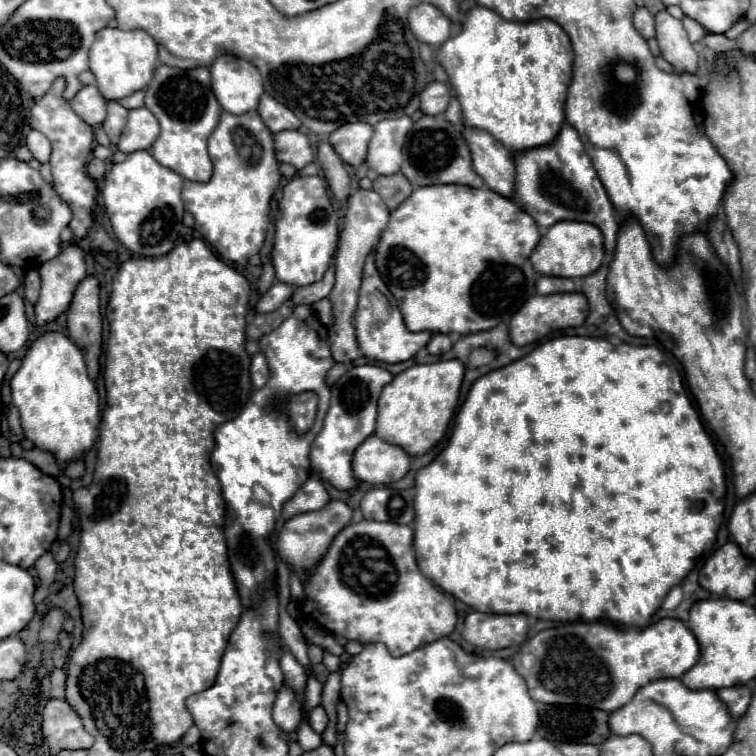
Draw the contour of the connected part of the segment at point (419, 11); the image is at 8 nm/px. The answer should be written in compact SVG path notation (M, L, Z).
M420 3L410 9L408 13L408 25L414 37L434 49L444 43L444 39L450 39L452 33L452 23L450 19L430 3Z

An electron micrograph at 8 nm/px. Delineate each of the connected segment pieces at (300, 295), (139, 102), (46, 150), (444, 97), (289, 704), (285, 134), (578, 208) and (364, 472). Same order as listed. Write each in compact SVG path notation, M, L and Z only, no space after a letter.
M330 265L330 269L324 273L324 279L318 281L318 283L312 283L308 287L296 287L294 289L294 295L292 295L292 303L294 305L312 305L324 297L328 297L328 293L332 291L334 287L334 265Z
M136 91L136 93L132 93L132 95L124 97L124 99L120 99L118 103L120 103L122 107L126 107L126 109L136 109L136 107L144 107L144 91Z
M30 131L26 145L32 151L34 159L38 159L40 163L48 163L50 153L52 153L52 145L48 143L48 139L44 135L40 135L40 131Z
M430 83L424 91L422 91L422 103L420 103L420 111L424 115L442 115L448 107L450 101L450 91L446 83Z
M282 687L274 703L274 723L284 733L296 733L300 727L300 721L302 721L300 701L288 687Z
M280 131L274 135L274 143L276 143L276 159L280 163L296 167L298 171L314 159L310 141L300 131Z
M564 125L554 143L514 153L516 161L516 189L514 201L524 207L538 225L552 227L558 221L586 221L600 227L604 235L606 253L616 249L616 227L620 227L614 207L588 159L578 131L572 125Z
M370 435L354 453L352 469L356 479L370 485L400 481L410 469L410 457L396 445Z

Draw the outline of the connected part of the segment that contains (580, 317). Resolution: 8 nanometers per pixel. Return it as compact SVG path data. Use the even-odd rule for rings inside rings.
M554 293L554 295L534 295L528 299L520 311L510 321L510 339L514 345L524 347L536 341L542 341L552 331L580 327L588 317L588 301L582 293Z

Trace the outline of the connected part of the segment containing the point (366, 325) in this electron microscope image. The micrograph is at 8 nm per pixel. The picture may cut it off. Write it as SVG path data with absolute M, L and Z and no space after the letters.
M370 251L366 265L364 265L364 279L362 279L358 311L356 311L356 319L354 319L356 321L356 339L358 339L358 345L360 345L360 351L364 357L374 359L374 361L384 361L384 363L402 363L402 361L412 359L422 347L426 347L432 333L428 333L428 331L412 333L406 329L394 295L388 291L386 283L382 281L380 273L376 271L374 255L376 253Z

